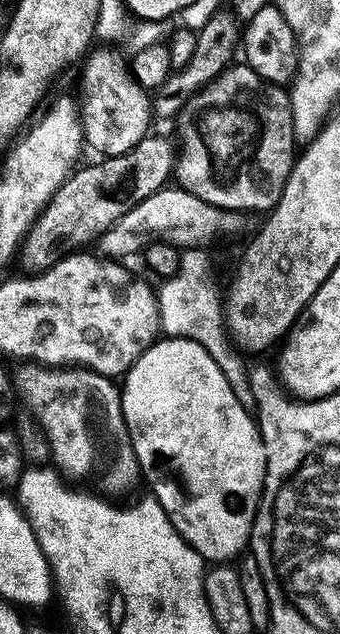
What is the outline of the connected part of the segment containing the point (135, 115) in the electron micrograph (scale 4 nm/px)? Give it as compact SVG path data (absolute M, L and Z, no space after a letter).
M102 45L102 48L91 50L85 56L86 68L82 71L82 107L80 103L80 122L82 124L82 137L87 144L90 143L99 151L99 156L109 157L126 154L133 149L138 142L148 135L151 130L152 99L147 88L144 88L134 79L131 64L127 56L124 57L118 51L113 51L113 46Z

